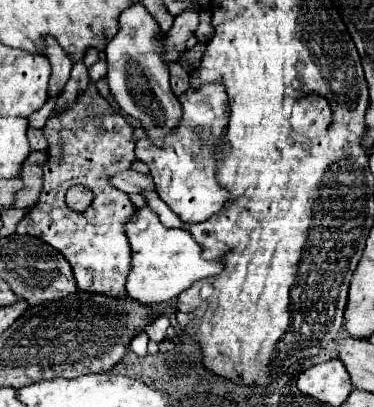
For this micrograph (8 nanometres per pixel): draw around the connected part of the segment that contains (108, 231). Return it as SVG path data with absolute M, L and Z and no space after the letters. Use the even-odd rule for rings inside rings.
M90 81L88 91L80 93L68 109L62 109L44 125L44 137L48 141L48 159L42 165L44 185L38 203L18 223L16 233L34 235L54 249L58 249L72 265L74 279L82 291L104 293L112 297L124 297L124 283L132 267L132 253L124 225L136 211L130 197L116 189L110 179L132 167L136 161L132 139L134 127L130 127L122 115L118 115L110 103L98 93ZM96 103L96 115L88 111ZM74 185L84 185L94 193L90 207L84 213L72 211L66 205L66 193Z

